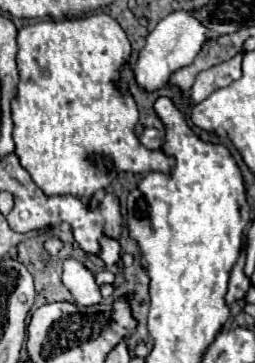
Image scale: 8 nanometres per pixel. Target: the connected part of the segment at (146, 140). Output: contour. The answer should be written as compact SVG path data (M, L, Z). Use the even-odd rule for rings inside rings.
M146 128L140 136L140 142L148 148L148 150L160 150L162 148L162 134L156 128Z

